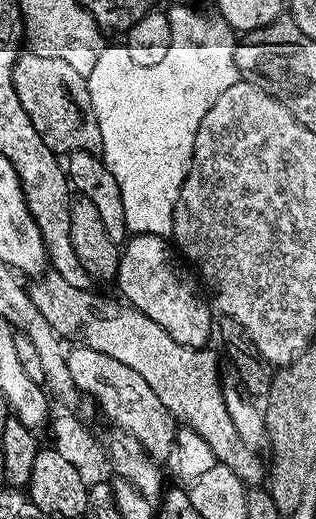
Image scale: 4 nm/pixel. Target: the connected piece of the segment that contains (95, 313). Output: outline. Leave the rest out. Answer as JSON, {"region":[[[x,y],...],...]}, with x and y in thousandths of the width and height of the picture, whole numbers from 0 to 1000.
{"region":[[[174,522],[152,526],[155,539],[117,536],[104,549],[92,547],[85,561],[127,603],[149,613],[180,645],[203,657],[218,657],[234,665],[313,674],[313,682],[339,682],[339,690],[364,690],[364,697],[389,697],[389,705],[415,705],[478,751],[528,782],[528,790],[547,800],[551,811],[570,813],[582,823],[601,825],[630,836],[668,867],[677,869],[684,892],[712,894],[756,917],[778,936],[813,936],[842,923],[842,896],[826,896],[826,886],[810,879],[804,865],[756,844],[744,829],[744,813],[731,798],[718,798],[712,780],[712,750],[706,730],[699,732],[699,709],[687,703],[687,686],[649,671],[608,671],[579,667],[541,651],[528,636],[516,636],[509,624],[487,620],[421,588],[402,588],[386,580],[364,582],[345,574],[326,574],[313,566],[294,565],[291,557],[225,551],[206,536]]]}

